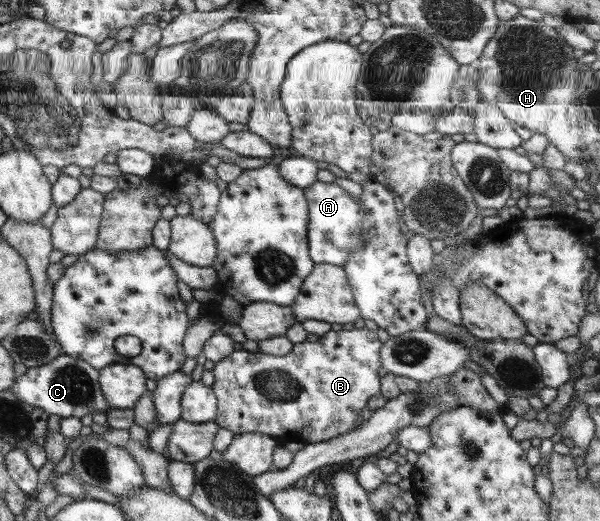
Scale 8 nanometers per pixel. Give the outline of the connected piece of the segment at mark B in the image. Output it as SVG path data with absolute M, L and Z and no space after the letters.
M355 328L351 330L339 330L339 332L329 331L317 340L317 342L301 342L292 346L289 354L285 356L279 355L267 355L266 353L249 353L245 350L234 351L225 356L223 360L219 363L215 363L213 369L210 370L213 373L215 381L210 387L214 391L214 396L217 398L218 411L215 414L214 422L219 427L231 431L234 435L240 435L243 433L258 432L267 436L276 436L283 440L283 442L295 442L299 440L301 443L314 443L319 441L326 441L329 439L334 439L337 435L342 435L348 433L351 429L354 429L357 425L361 424L361 418L357 417L359 410L365 408L365 402L369 399L375 397L375 394L379 394L379 378L377 378L377 368L379 368L379 348L381 347L381 342L377 340L375 332L371 330L362 328Z

